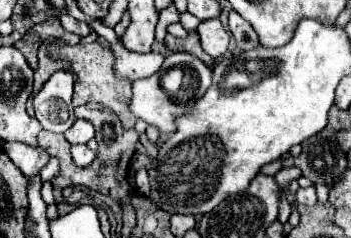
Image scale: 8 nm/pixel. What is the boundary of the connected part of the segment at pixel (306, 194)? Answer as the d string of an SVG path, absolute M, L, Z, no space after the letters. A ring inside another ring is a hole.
M305 187L305 189L297 189L295 193L295 203L303 203L303 205L313 205L317 201L317 195L315 195L315 187Z

